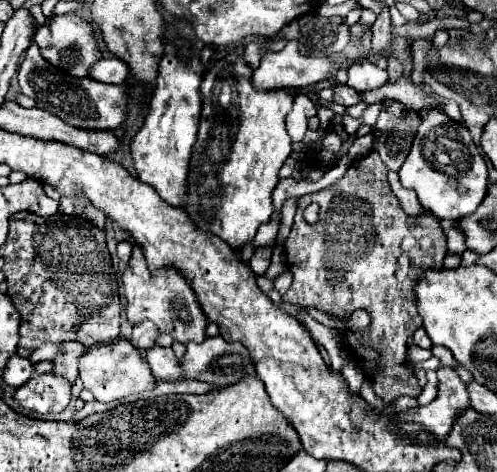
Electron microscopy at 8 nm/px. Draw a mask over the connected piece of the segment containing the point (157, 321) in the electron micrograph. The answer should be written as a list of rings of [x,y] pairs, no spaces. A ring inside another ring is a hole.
[[[134,245],[132,259],[128,263],[128,269],[122,275],[122,281],[124,281],[126,297],[128,297],[126,315],[132,325],[138,325],[140,321],[152,321],[158,327],[160,335],[166,333],[174,341],[180,341],[180,343],[190,343],[192,335],[206,339],[208,321],[204,313],[200,311],[200,305],[196,303],[196,297],[190,285],[180,273],[176,273],[174,269],[160,269],[156,273],[148,273],[148,267],[144,265],[144,255],[140,247]]]

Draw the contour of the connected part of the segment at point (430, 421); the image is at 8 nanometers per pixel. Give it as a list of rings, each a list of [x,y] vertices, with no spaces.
[[[440,365],[436,373],[440,377],[438,397],[424,407],[400,411],[396,413],[396,417],[400,417],[400,421],[412,421],[424,425],[432,433],[432,437],[436,437],[436,441],[444,441],[454,423],[454,417],[464,407],[468,407],[470,401],[466,385],[460,381],[460,377],[452,367]]]

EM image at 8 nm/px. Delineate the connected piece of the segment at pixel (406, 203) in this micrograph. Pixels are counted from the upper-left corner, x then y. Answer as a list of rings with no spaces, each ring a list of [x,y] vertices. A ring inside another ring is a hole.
[[[390,171],[390,173],[388,173],[388,181],[390,181],[390,187],[392,187],[394,195],[400,199],[400,203],[402,203],[402,207],[404,207],[404,211],[406,211],[408,215],[420,215],[420,213],[424,211],[424,207],[422,207],[420,201],[416,199],[416,195],[400,185],[396,173]]]

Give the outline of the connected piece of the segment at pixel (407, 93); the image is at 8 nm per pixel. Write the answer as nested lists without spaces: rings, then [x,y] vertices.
[[[402,77],[398,83],[386,83],[380,89],[372,89],[370,93],[360,93],[360,99],[366,103],[378,103],[384,99],[394,99],[404,103],[410,109],[430,109],[438,107],[436,99],[426,95],[422,87],[416,87],[410,79]]]

